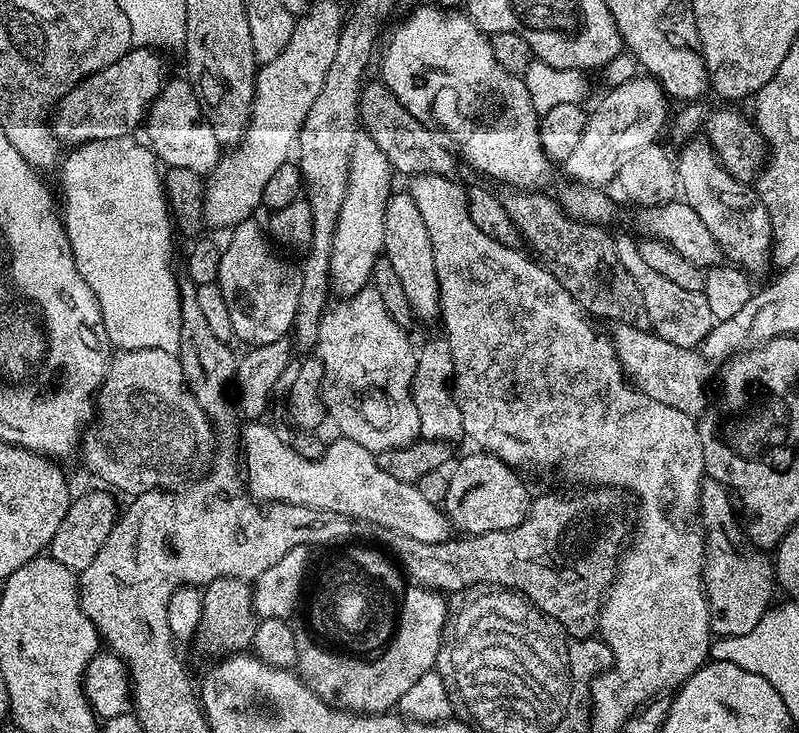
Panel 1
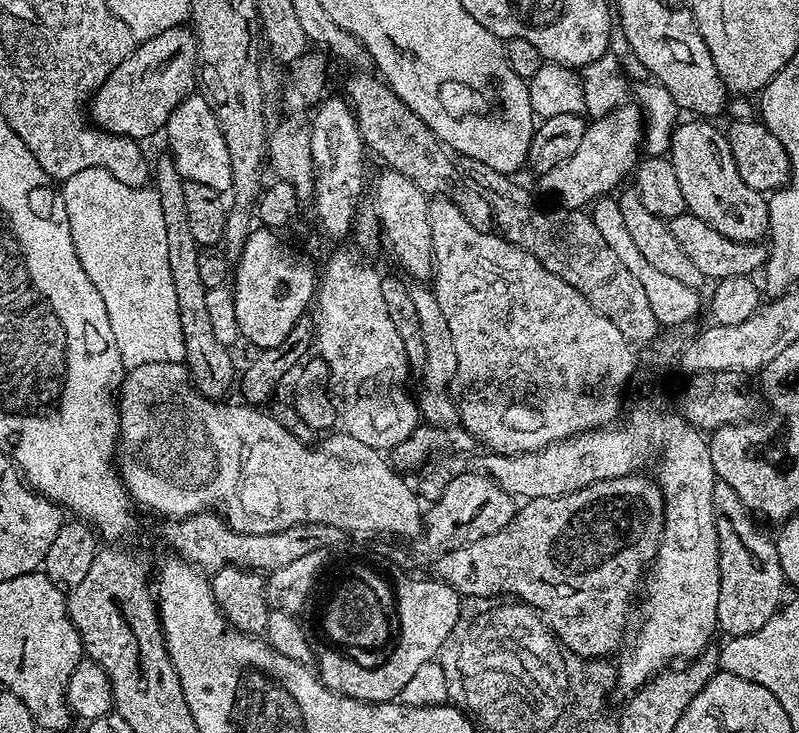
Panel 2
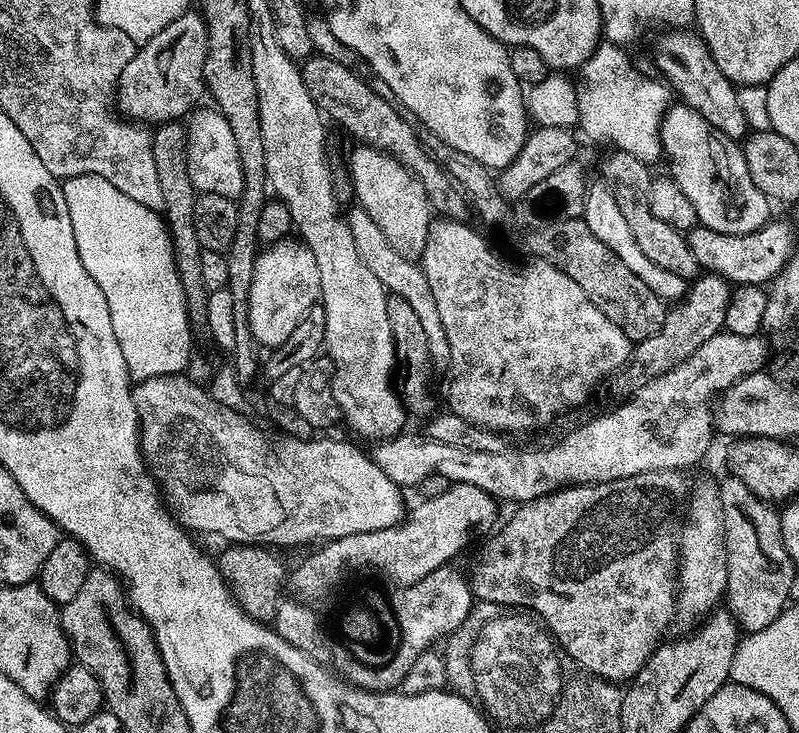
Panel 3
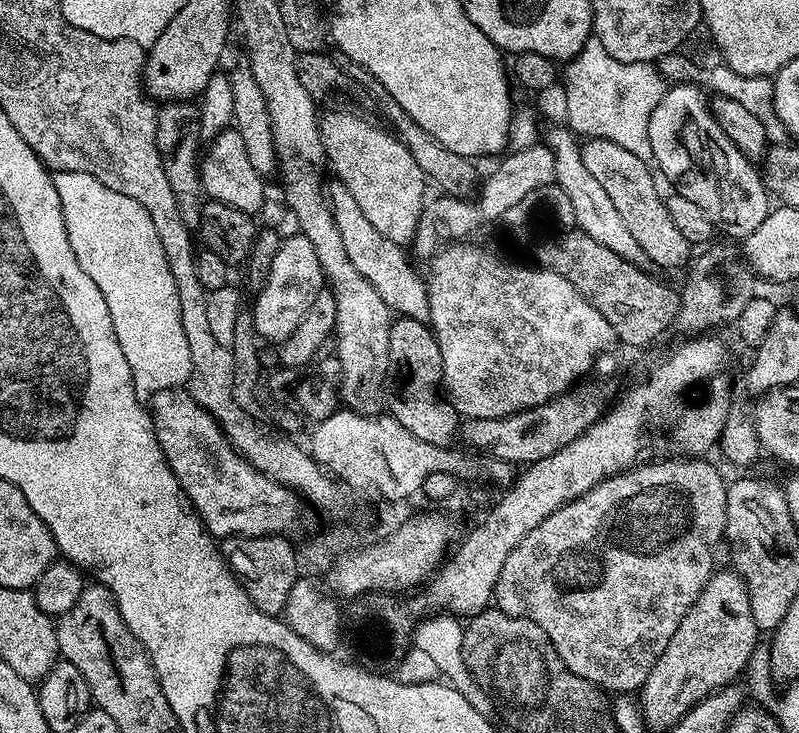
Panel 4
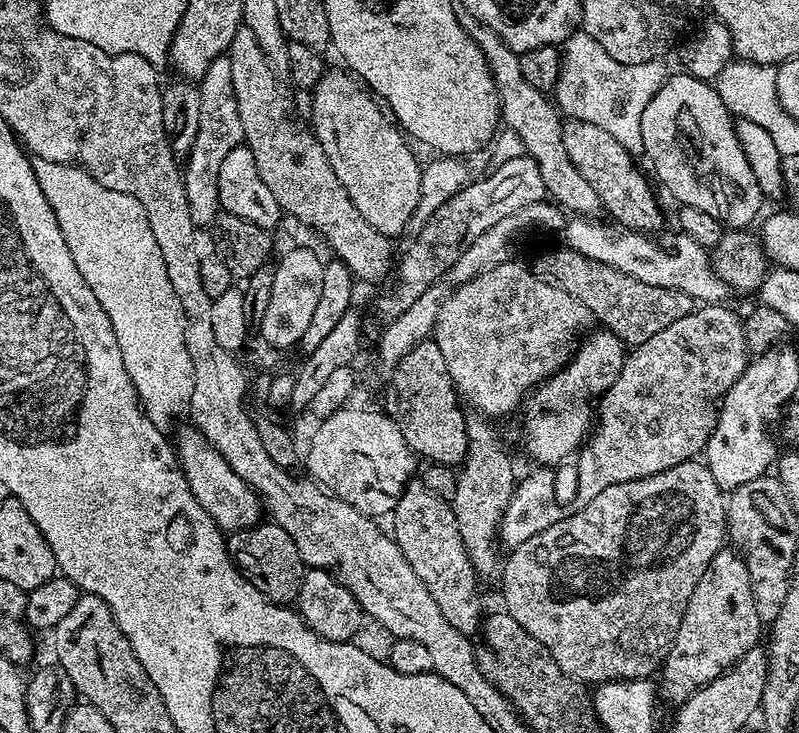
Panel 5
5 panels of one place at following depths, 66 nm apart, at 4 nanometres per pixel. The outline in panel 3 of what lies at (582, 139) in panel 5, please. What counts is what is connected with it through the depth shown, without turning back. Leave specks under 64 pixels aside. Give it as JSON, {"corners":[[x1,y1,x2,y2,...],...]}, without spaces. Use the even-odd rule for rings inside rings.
{"corners":[[615,150,609,151,609,156,600,164,600,172,604,176,612,176,610,187,614,198,618,198,618,207,622,209,622,215,626,217,626,223,630,226,630,234,634,234,634,242,642,249,642,254,650,258,650,262,671,270,678,274,678,278,689,282,701,275,702,269,698,258,694,258,694,250,690,250,687,235,681,229,662,222,662,218,654,215,650,210,650,190,654,179,650,174,649,165,638,162,634,154,626,154]]}

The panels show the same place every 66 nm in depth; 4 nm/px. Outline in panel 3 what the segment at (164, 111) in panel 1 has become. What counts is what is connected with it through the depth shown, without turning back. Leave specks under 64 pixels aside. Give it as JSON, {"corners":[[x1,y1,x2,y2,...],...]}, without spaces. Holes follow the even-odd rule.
{"corners":[[197,107,186,120,190,182,197,193,213,192,227,200,236,200,244,189,244,175,238,158,238,144,234,142,234,130,230,130,230,122,226,122,219,110,204,107]]}

